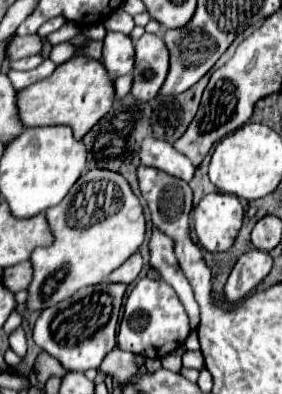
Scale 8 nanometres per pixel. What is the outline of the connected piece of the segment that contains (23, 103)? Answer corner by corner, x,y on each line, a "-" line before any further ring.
74,56
68,62
60,64
52,76
30,84
16,94
18,102
18,118
24,128
36,126
70,126
74,138
82,140
82,136
110,110
114,102
114,84
106,78
106,70
102,70
102,62

